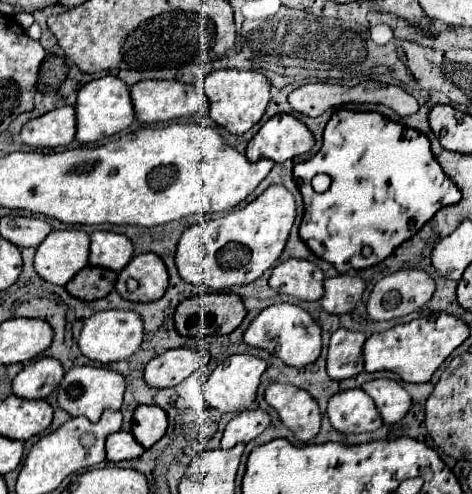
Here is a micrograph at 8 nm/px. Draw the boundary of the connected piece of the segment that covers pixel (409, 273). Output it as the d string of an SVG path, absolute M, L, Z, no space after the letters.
M417 269L395 271L379 279L369 295L367 313L373 321L389 321L421 309L433 295L435 281Z

